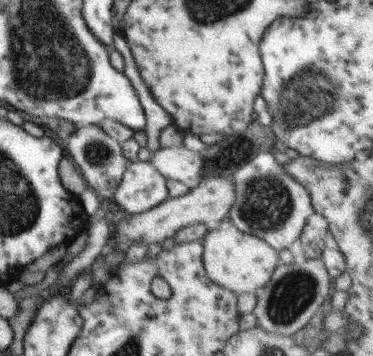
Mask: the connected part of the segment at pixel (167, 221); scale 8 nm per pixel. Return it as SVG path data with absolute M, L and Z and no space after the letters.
M210 176L190 187L189 191L182 196L171 197L149 211L132 215L129 222L121 220L116 224L116 235L112 238L109 247L114 246L126 252L130 242L140 239L143 239L147 246L154 243L163 244L165 238L173 237L181 228L198 223L216 229L224 218L228 218L236 198L237 190L232 180L232 177L228 180L222 176L214 176L214 178Z

